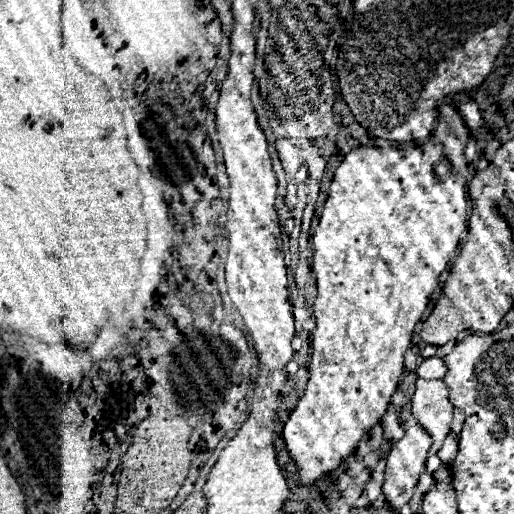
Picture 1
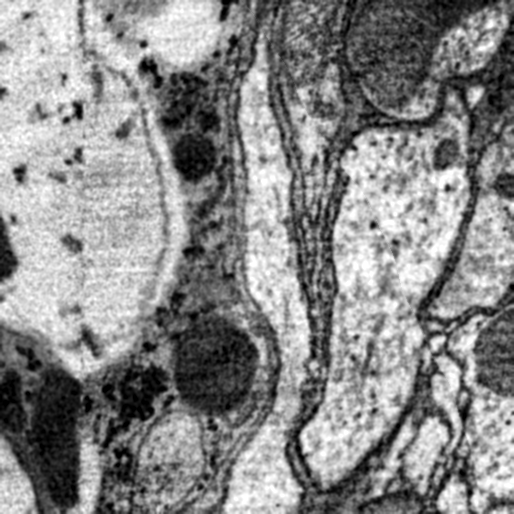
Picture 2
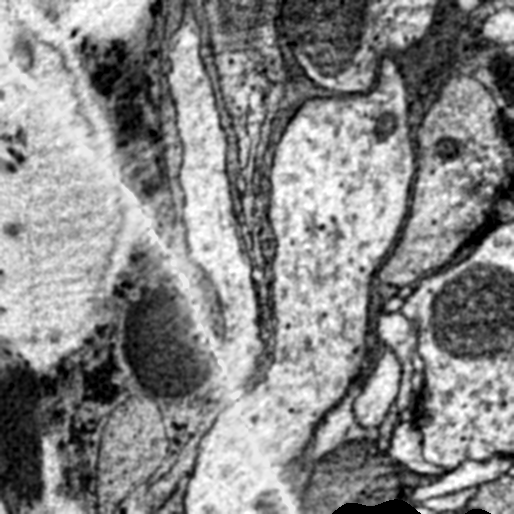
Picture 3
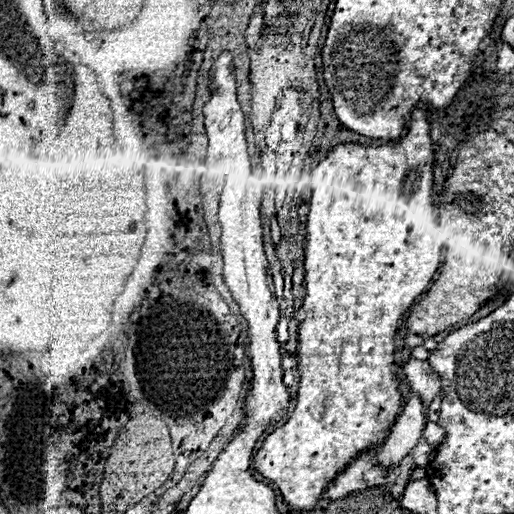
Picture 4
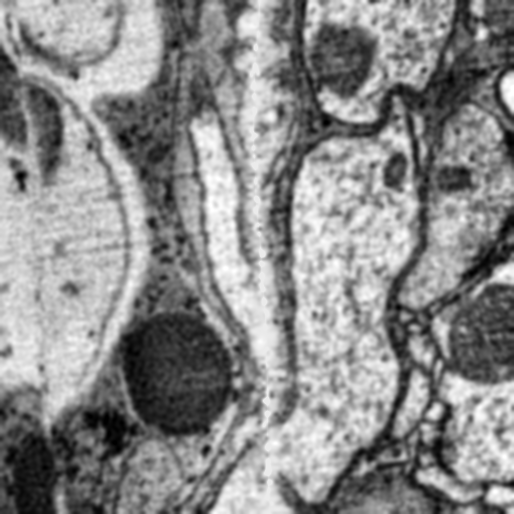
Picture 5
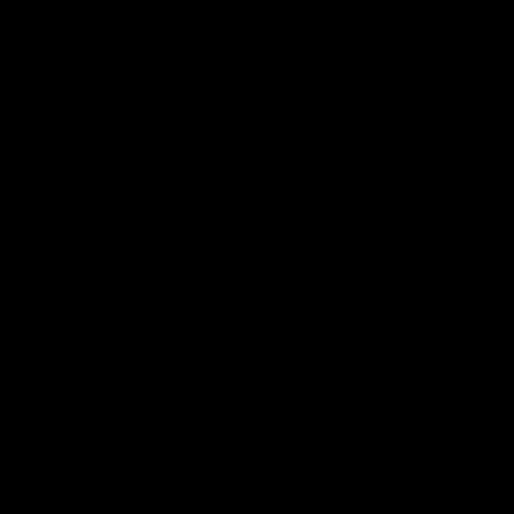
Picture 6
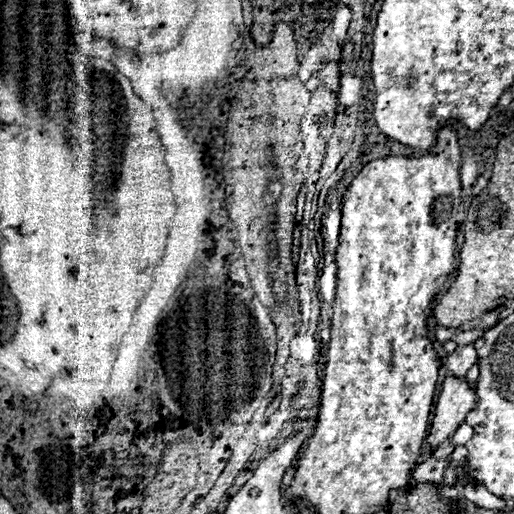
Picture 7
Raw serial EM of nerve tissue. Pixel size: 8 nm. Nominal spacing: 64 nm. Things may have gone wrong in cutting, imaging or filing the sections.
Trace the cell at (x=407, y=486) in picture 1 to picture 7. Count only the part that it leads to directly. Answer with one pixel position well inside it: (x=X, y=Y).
(x=455, y=399)

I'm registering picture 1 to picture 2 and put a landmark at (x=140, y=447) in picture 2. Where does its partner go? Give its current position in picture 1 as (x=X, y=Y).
(x=124, y=455)

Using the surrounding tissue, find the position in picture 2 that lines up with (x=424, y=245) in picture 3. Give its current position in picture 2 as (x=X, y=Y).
(x=472, y=281)

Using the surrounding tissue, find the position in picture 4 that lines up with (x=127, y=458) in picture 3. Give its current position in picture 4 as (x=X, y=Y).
(x=131, y=469)

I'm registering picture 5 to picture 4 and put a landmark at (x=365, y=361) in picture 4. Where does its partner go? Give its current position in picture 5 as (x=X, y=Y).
(x=359, y=343)

